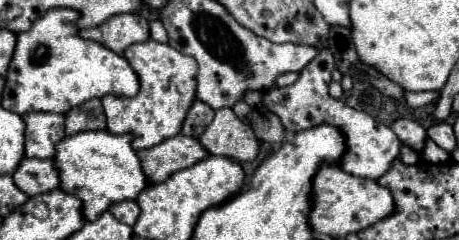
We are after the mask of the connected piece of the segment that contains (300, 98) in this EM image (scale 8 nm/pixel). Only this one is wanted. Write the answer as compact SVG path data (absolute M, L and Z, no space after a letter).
M319 50L319 54L307 64L307 68L301 70L299 80L291 86L285 88L273 88L271 92L263 94L263 104L271 108L285 124L287 130L301 130L301 128L311 128L311 124L335 124L343 128L343 134L347 136L347 152L341 160L341 168L349 174L361 176L361 178L371 178L379 180L399 158L401 154L401 140L397 134L385 126L373 120L369 114L353 110L345 106L341 100L335 100L329 96L329 82L331 82L331 72L333 72L333 56L329 50Z

